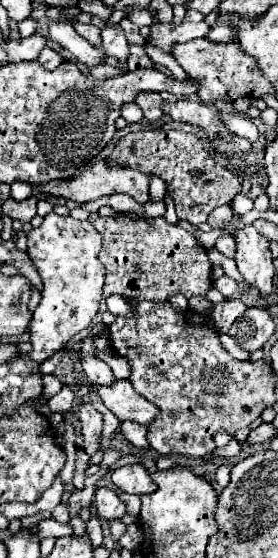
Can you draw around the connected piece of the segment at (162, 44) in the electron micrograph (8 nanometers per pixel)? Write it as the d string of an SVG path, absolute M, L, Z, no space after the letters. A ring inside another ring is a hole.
M204 20L204 22L182 22L182 24L156 24L156 26L150 26L152 30L152 44L170 52L172 50L172 44L176 42L188 42L188 40L194 40L194 38L202 38L208 34L210 30L210 24Z

